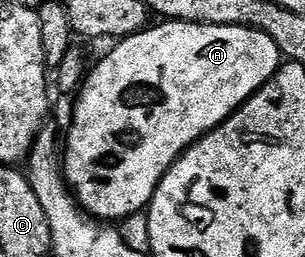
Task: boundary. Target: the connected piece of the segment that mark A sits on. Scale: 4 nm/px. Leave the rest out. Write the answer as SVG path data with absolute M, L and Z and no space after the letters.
M167 20L152 23L143 29L142 32L134 32L132 36L122 37L119 44L95 69L86 73L81 87L78 89L75 99L75 113L72 124L65 132L65 147L62 149L63 177L67 187L74 193L79 208L88 215L102 222L122 222L135 212L142 212L150 205L159 189L160 182L165 174L175 165L176 160L199 139L211 132L219 124L226 122L235 111L247 101L247 99L281 67L281 53L277 42L269 34L265 34L260 28L246 28L240 24L192 24L190 20Z

